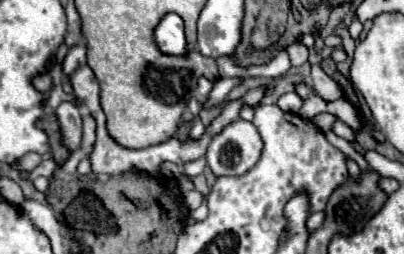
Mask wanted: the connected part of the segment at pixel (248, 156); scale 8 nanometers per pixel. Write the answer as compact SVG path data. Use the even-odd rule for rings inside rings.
M236 119L212 137L206 161L216 177L240 177L256 165L260 151L262 139L258 129L250 121Z

